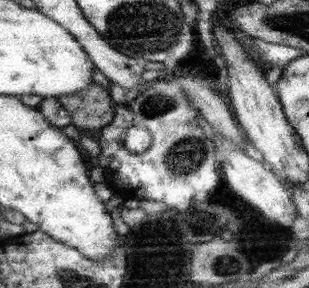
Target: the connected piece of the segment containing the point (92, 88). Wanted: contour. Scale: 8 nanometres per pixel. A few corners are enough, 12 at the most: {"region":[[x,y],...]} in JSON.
{"region":[[95,81],[57,98],[81,132],[109,125],[110,92]]}

